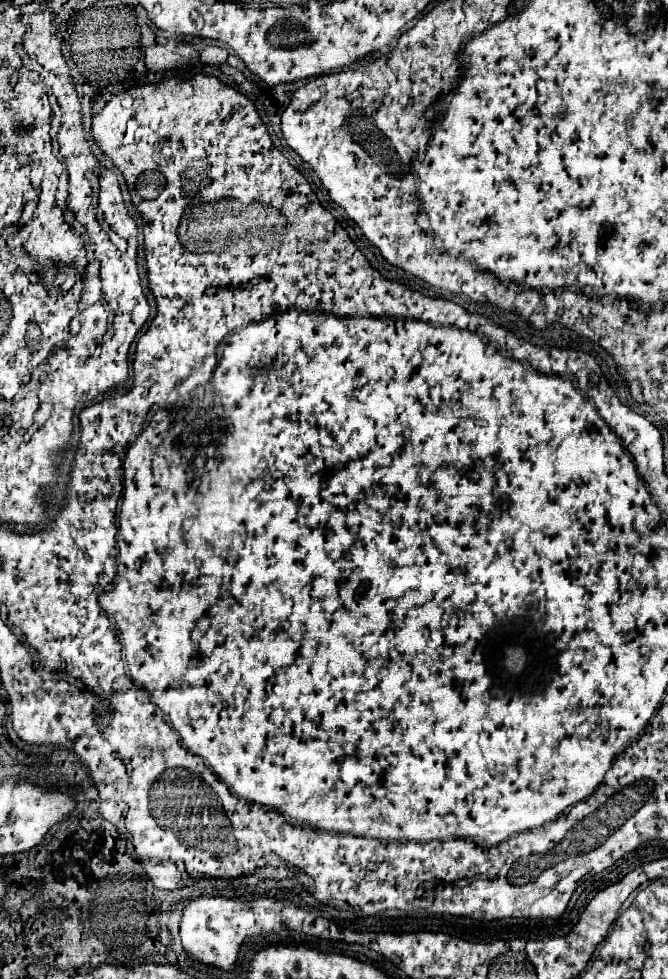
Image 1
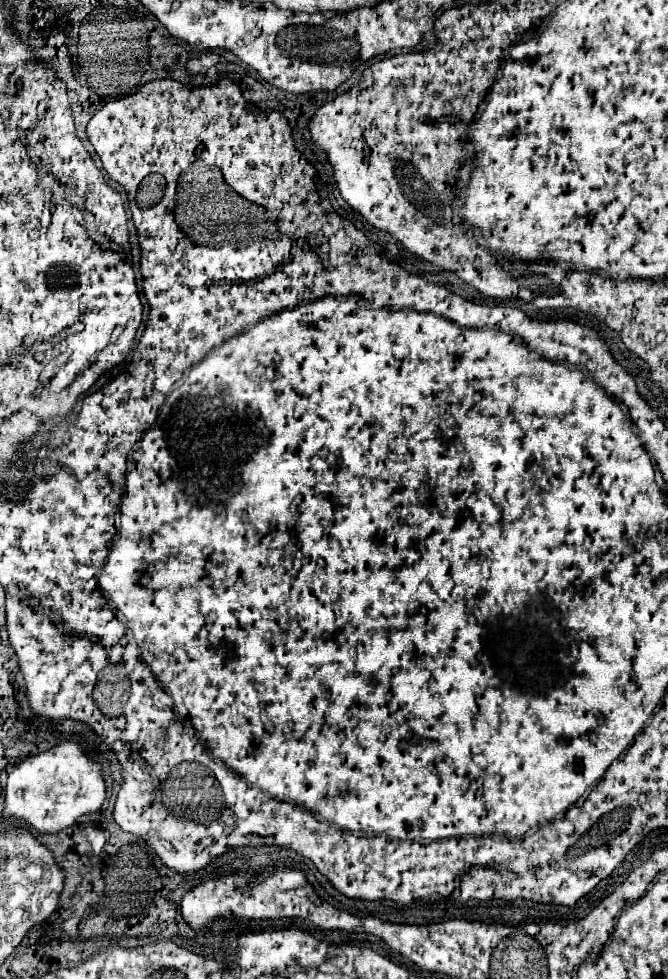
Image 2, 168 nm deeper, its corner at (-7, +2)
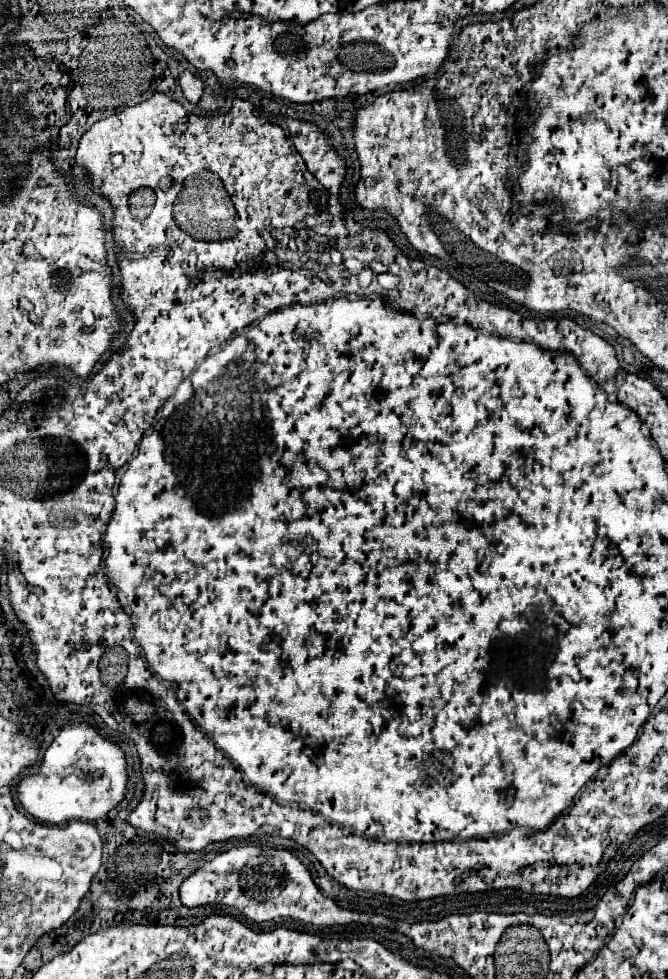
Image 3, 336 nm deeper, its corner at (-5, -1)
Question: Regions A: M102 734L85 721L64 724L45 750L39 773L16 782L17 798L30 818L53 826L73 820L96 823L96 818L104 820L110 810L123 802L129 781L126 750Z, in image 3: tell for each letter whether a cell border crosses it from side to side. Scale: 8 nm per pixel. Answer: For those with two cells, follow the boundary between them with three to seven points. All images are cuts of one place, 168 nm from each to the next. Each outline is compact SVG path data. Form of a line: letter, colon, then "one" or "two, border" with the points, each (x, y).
A: one

